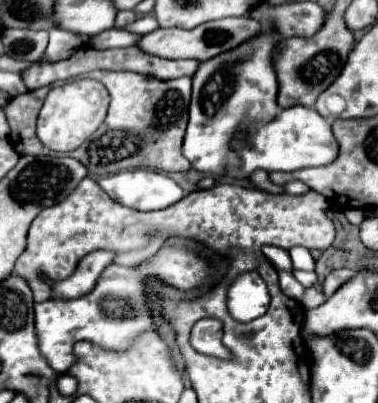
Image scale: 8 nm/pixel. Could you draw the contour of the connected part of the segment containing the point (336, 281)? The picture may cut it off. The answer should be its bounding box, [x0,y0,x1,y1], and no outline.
[323,268,355,298]

